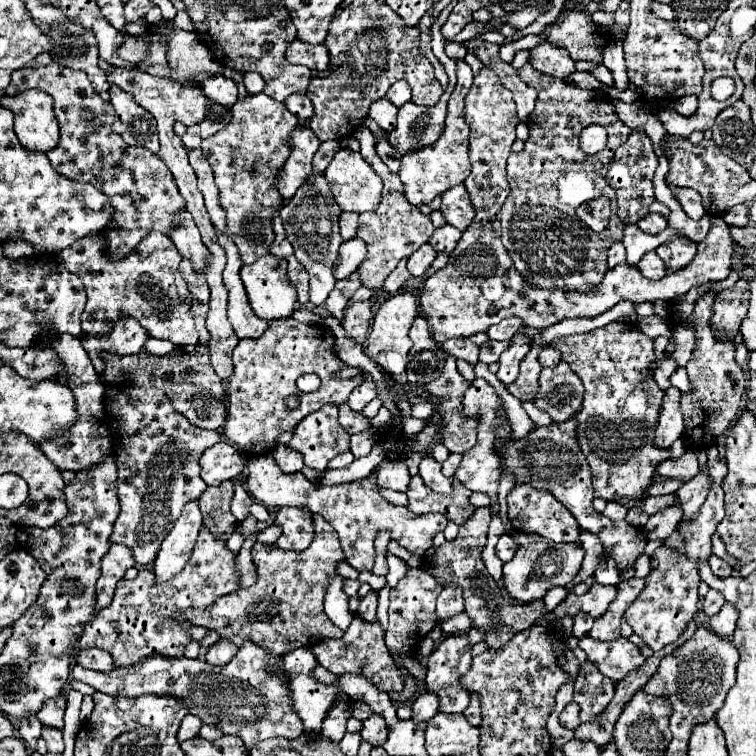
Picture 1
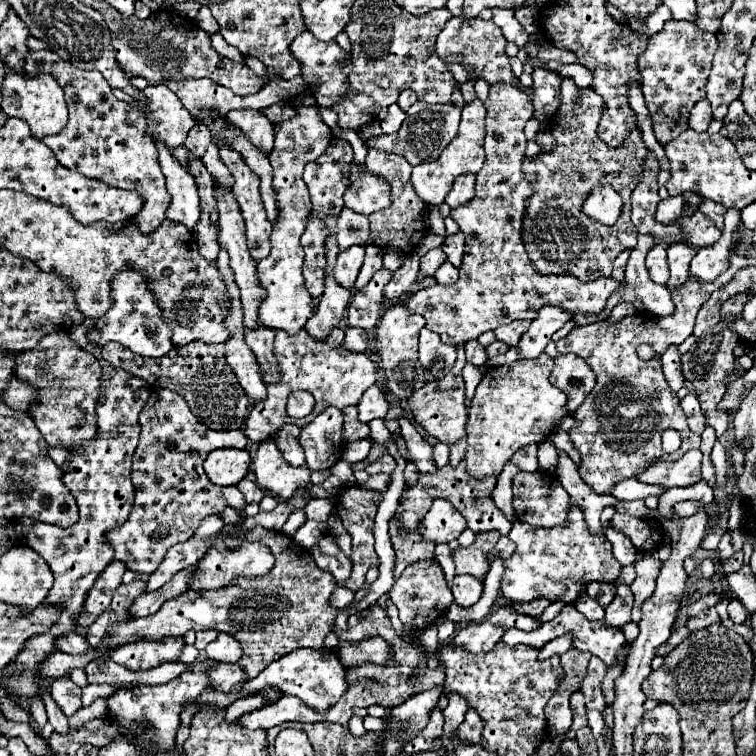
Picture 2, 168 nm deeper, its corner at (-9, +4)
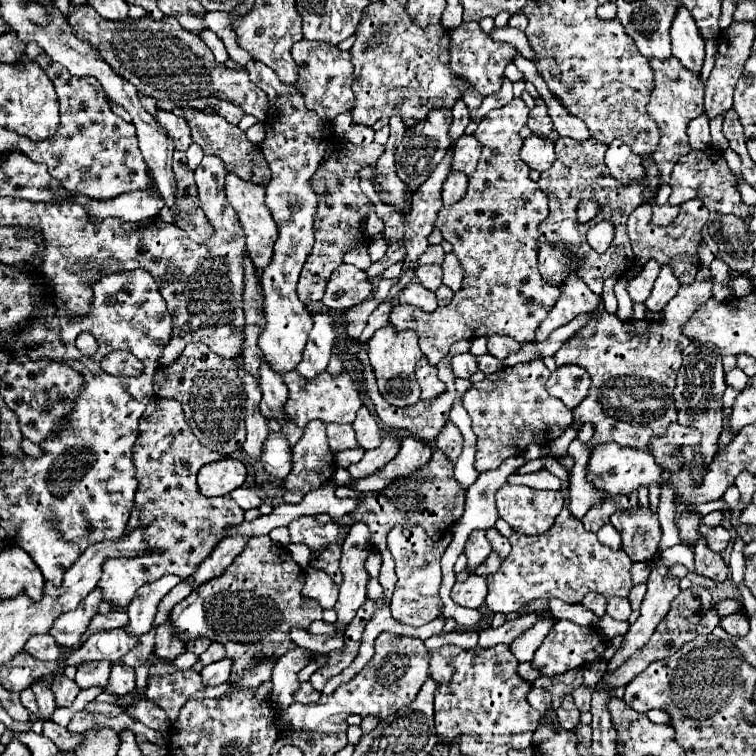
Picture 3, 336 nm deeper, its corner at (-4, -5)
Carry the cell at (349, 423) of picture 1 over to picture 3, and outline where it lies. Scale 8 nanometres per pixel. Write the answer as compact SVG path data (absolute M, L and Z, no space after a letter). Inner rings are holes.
M330 423L328 425L328 443L334 453L358 447L352 423Z

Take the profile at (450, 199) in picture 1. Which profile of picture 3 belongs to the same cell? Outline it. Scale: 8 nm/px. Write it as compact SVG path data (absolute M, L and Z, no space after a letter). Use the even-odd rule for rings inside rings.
M450 173L442 187L442 203L446 207L458 203L466 195L466 189L468 189L468 177L462 173Z

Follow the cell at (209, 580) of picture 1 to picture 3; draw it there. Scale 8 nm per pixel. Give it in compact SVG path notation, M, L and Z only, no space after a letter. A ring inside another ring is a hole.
M114 663L110 673L110 687L106 687L106 691L114 695L126 695L126 693L132 693L134 687L136 687L134 667L128 667L124 663Z

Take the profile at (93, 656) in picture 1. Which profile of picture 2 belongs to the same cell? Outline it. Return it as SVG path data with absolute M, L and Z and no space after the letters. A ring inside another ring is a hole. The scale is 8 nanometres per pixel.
M71 630L71 634L63 634L63 638L55 638L55 648L67 654L85 654L89 650L87 640L75 630Z

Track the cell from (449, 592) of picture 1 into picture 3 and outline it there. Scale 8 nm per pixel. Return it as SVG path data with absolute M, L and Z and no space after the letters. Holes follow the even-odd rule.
M468 575L464 583L456 583L452 587L452 601L462 607L478 609L486 597L486 577Z

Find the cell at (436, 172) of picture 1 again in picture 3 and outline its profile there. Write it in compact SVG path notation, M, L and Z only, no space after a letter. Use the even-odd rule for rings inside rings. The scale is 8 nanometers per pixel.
M460 135L452 149L452 171L462 171L466 175L472 175L478 165L478 157L482 151L480 141L474 135Z

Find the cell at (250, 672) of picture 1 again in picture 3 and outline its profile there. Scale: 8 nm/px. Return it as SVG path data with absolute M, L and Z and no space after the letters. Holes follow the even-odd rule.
M84 663L82 667L78 667L74 681L80 689L90 687L106 689L108 679L110 679L110 663Z

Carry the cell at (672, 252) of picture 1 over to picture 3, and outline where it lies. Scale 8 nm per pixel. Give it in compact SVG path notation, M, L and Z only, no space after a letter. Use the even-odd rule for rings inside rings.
M662 265L662 271L654 283L654 289L646 299L646 307L652 311L662 311L662 307L678 293L678 289L680 289L680 281L674 275L674 269L670 265Z

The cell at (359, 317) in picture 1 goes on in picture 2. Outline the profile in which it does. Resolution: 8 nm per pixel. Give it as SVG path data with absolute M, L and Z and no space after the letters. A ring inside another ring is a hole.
M379 270L373 274L371 282L359 290L349 308L347 308L347 322L349 326L359 326L365 330L373 330L379 314L381 314L381 302L383 302L383 288L385 284L391 280L391 272L389 270Z

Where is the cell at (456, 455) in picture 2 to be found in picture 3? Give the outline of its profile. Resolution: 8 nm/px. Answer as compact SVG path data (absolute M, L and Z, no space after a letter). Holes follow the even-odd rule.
M452 421L446 423L446 429L442 429L442 433L438 433L438 439L434 441L436 449L440 449L446 459L450 463L456 463L456 459L460 457L462 453L462 433L454 427Z

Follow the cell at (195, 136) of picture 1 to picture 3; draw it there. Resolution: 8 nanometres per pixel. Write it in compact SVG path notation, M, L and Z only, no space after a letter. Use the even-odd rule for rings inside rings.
M192 143L192 145L188 147L188 151L186 151L186 157L188 157L188 167L190 167L190 169L196 169L196 167L200 165L204 153L202 153L202 149L200 149L196 143Z

